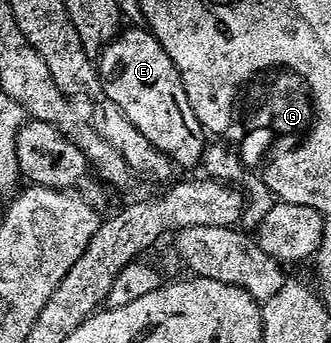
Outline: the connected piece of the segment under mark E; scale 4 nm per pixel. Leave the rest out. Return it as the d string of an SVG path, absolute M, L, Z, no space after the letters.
M141 27L123 30L101 52L98 70L104 92L126 113L138 133L169 155L177 168L197 166L204 157L205 129L190 105L180 70L170 61L170 53L162 49L151 30Z

